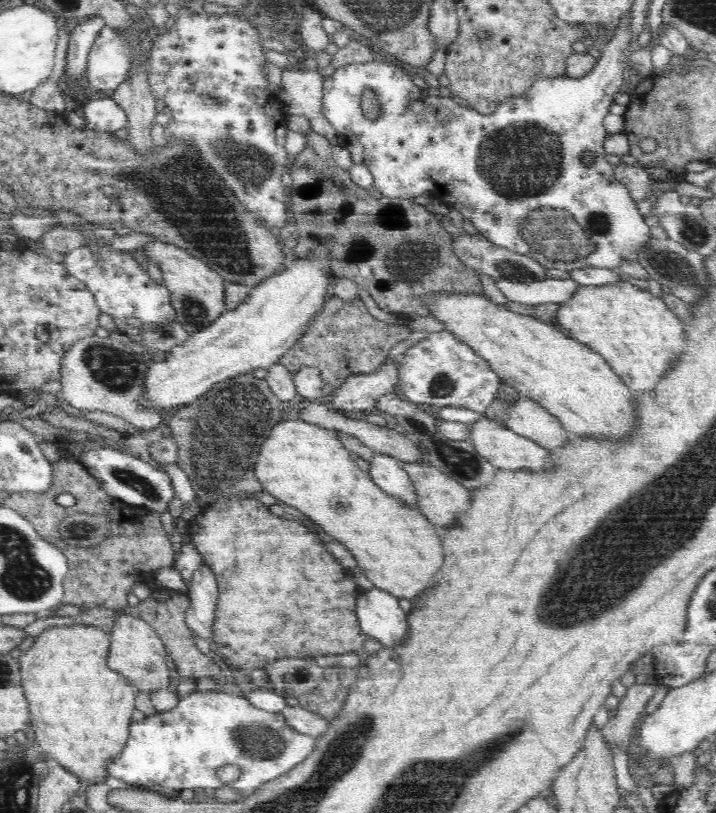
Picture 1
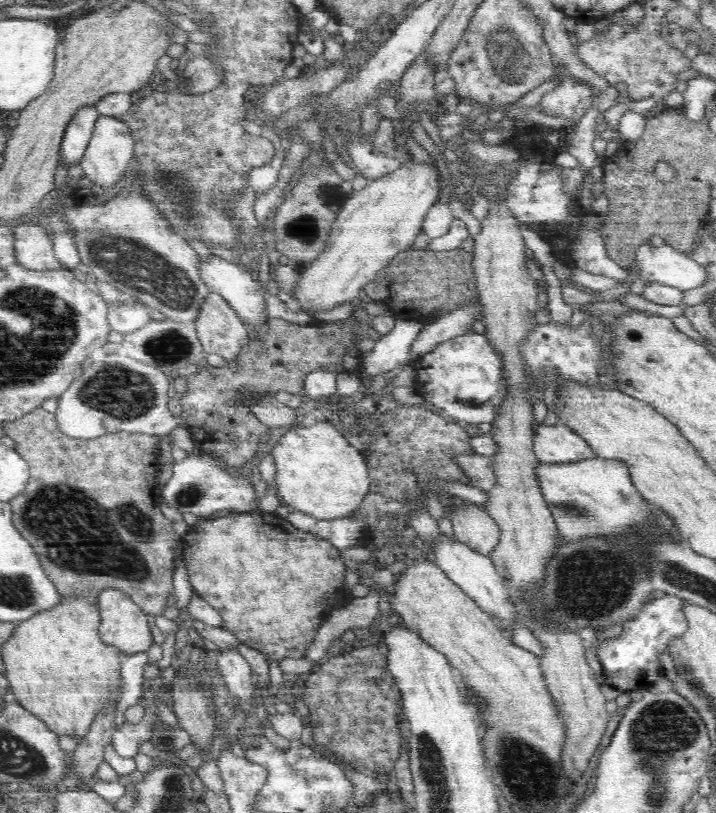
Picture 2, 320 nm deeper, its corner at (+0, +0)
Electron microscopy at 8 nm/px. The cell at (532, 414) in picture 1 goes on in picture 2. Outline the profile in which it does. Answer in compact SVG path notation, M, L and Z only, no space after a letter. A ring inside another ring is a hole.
M552 421L534 428L533 445L536 458L546 464L597 457L580 435L574 435L566 425L557 425Z

